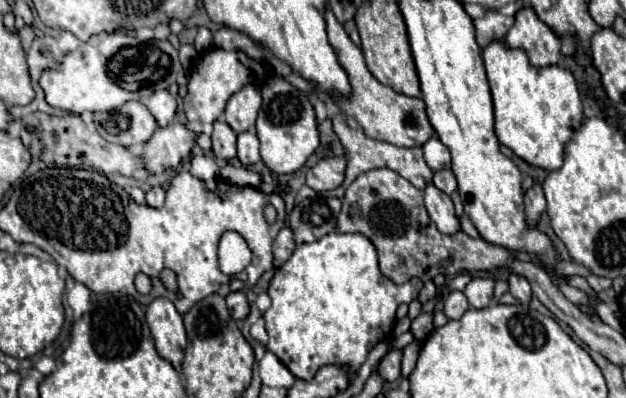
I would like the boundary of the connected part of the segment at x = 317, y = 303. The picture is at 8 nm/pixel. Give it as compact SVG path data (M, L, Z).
M333 231L313 243L303 243L295 247L293 255L275 269L269 283L271 307L265 311L265 327L269 333L269 351L303 381L311 381L319 367L347 363L355 373L367 359L369 349L381 339L389 339L395 327L395 311L401 303L411 303L417 299L423 287L421 279L411 279L405 285L395 285L379 271L377 251L373 243L359 233L339 233Z

